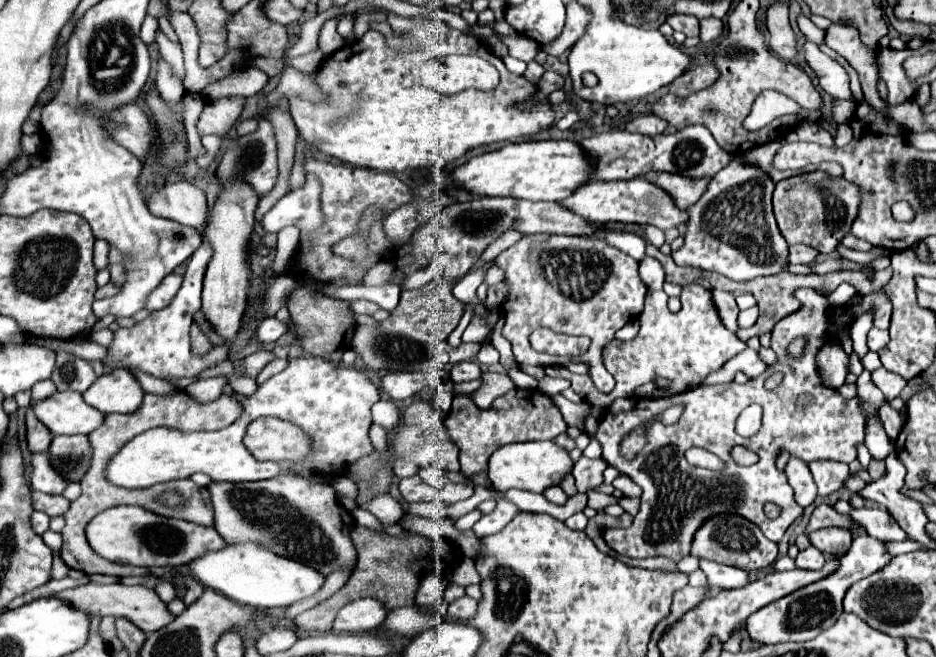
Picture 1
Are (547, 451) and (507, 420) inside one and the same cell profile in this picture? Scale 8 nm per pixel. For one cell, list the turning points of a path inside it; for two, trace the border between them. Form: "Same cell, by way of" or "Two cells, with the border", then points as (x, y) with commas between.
Two cells, with the border (486, 474), (489, 468), (490, 456), (496, 450), (502, 448), (502, 446), (531, 441), (554, 441)

